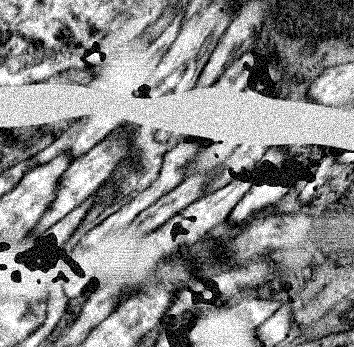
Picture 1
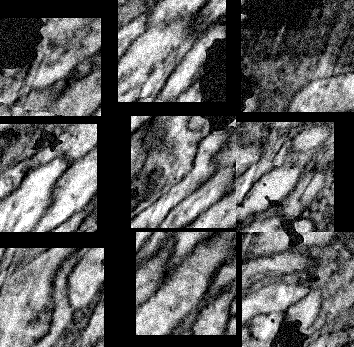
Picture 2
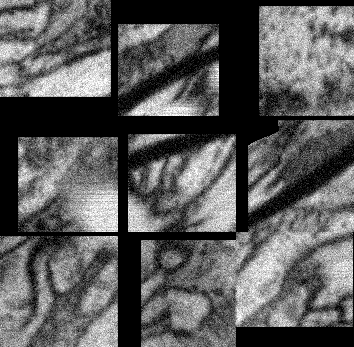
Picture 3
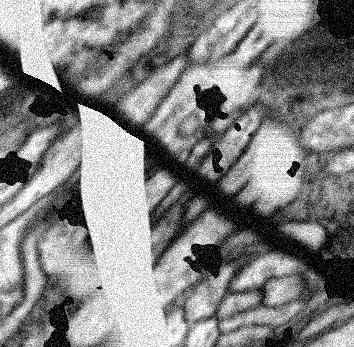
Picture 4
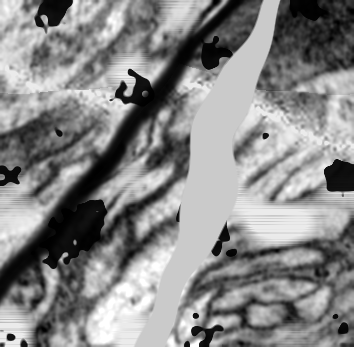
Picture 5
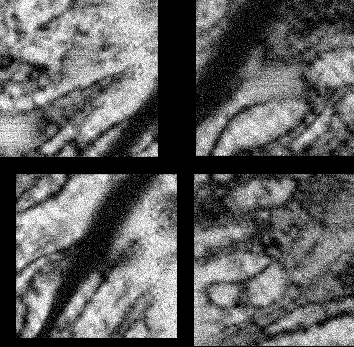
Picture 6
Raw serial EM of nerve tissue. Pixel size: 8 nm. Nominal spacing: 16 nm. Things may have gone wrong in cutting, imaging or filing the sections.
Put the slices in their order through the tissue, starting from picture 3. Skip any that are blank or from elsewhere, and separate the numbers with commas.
3, 4, 5, 2, 1, 6

